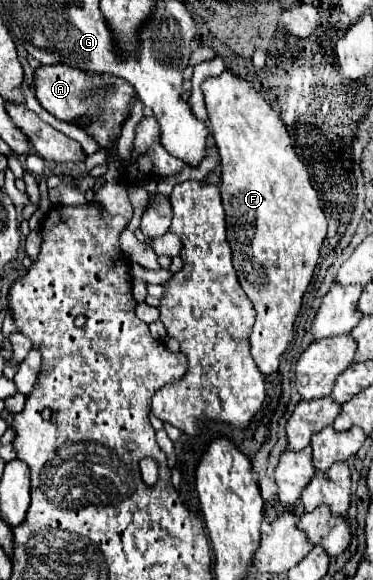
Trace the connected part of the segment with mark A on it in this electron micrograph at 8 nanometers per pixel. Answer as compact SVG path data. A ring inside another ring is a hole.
M50 65L50 67L40 67L36 71L36 79L34 79L34 89L36 89L36 97L40 101L40 105L52 113L56 119L72 123L74 121L82 121L82 117L90 117L90 129L86 131L102 149L106 149L108 145L112 145L122 131L122 125L128 117L128 109L130 109L130 101L134 97L134 87L128 81L122 81L118 77L112 75L86 75L84 71L78 71L74 67L58 67L58 65ZM106 87L104 95L94 93L94 89Z

